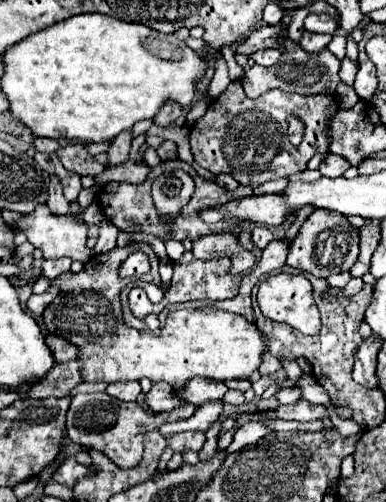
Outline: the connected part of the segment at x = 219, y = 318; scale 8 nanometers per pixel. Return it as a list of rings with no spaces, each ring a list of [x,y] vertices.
[[[134,244],[128,248],[114,248],[106,254],[94,254],[84,270],[78,274],[64,272],[50,284],[60,290],[58,298],[48,304],[42,314],[44,328],[50,334],[62,336],[74,346],[78,346],[78,358],[82,364],[84,382],[120,382],[120,380],[140,380],[150,378],[152,382],[168,382],[174,390],[180,390],[190,378],[202,376],[218,382],[232,378],[250,378],[262,362],[262,352],[266,350],[266,340],[262,332],[246,322],[238,314],[230,314],[216,308],[194,308],[190,312],[170,312],[160,334],[138,332],[128,328],[122,318],[120,292],[122,278],[118,276],[120,266],[130,256],[132,250],[140,250],[150,260],[148,280],[160,284],[158,276],[158,256],[148,244]]]

